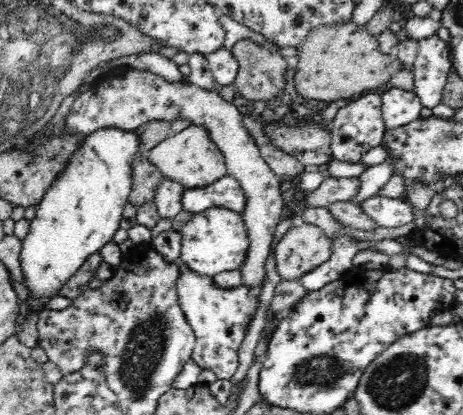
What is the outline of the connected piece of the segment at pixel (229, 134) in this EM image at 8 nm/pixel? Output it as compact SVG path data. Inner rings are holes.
M131 69L125 74L113 76L105 84L98 84L96 88L89 89L86 94L77 97L71 104L67 114L65 114L64 121L59 125L56 136L59 139L65 137L85 138L88 134L93 134L95 130L109 128L109 126L134 131L139 129L145 122L149 122L149 120L167 120L171 123L171 120L177 118L189 119L193 121L193 125L207 128L210 139L224 152L228 175L239 181L246 196L246 205L242 218L249 234L251 246L249 246L247 260L245 260L245 264L241 265L240 271L243 283L245 283L244 286L252 289L253 286L260 286L265 280L265 261L269 256L269 247L273 242L276 226L282 220L283 197L281 197L281 189L279 189L281 183L279 183L277 175L261 157L259 148L255 145L255 140L243 123L243 117L244 115L239 112L237 107L223 100L217 91L202 89L191 82L188 82L187 85L181 85L181 82L169 83L146 70Z

